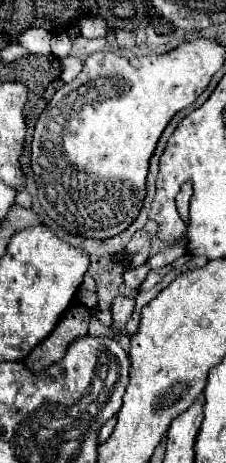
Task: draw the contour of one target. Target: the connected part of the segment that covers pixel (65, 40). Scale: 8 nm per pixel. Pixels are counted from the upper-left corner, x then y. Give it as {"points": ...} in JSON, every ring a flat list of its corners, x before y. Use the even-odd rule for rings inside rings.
{"points":[[65,33,53,35,53,37,51,37,51,53,53,53,57,59,69,57,69,55,71,55,71,39,69,39]]}

